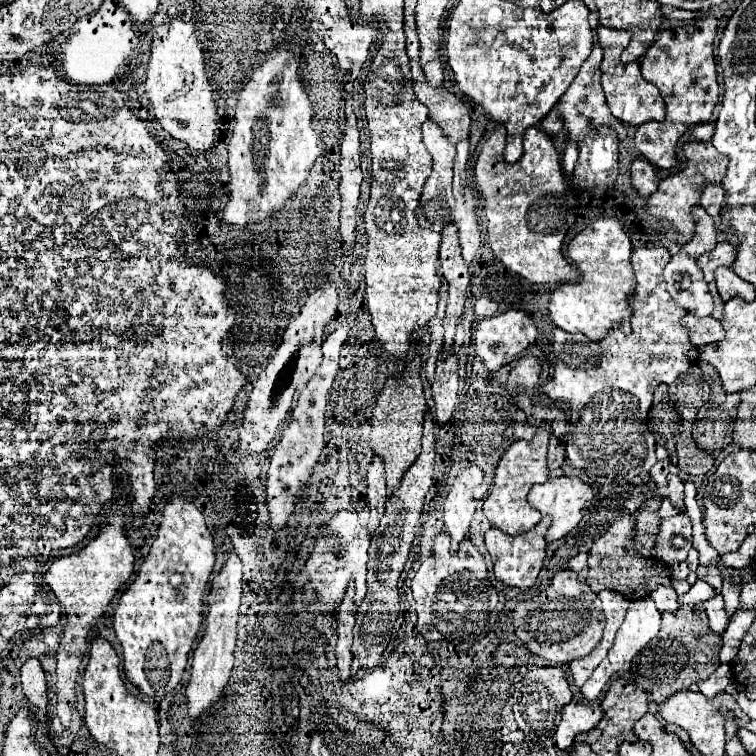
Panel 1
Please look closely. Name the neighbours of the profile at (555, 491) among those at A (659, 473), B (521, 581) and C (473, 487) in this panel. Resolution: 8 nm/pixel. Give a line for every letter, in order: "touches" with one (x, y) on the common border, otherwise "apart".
A: apart
B: touches (548, 527)
C: apart

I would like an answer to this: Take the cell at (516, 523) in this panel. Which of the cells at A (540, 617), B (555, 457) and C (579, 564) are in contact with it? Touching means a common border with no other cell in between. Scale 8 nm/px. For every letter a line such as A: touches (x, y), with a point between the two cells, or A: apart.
A: apart
B: touches (547, 453)
C: apart

